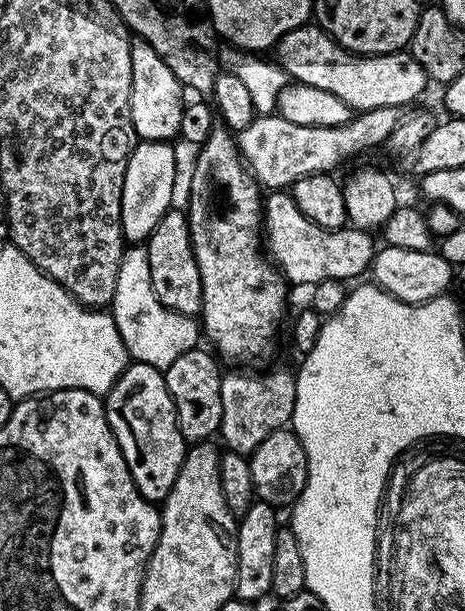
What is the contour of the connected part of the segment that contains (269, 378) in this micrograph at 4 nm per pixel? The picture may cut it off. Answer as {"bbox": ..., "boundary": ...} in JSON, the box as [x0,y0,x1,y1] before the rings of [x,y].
{"bbox":[218,369,297,455],"boundary":[[[271,369],[268,373],[263,371],[231,371],[224,372],[221,383],[221,427],[218,436],[223,437],[223,441],[228,450],[232,453],[242,453],[250,455],[257,447],[261,447],[261,442],[268,435],[273,435],[273,431],[291,425],[291,416],[295,410],[295,400],[297,391],[295,390],[295,373],[287,369]]]}

